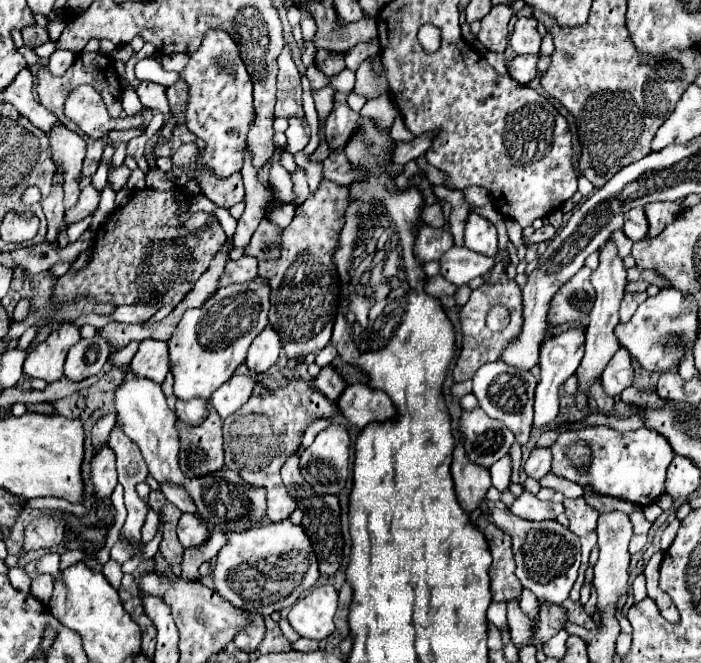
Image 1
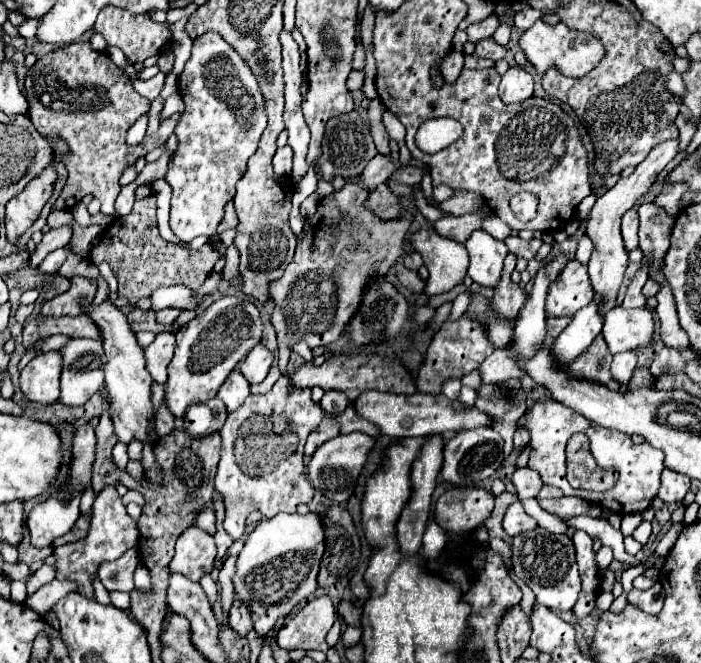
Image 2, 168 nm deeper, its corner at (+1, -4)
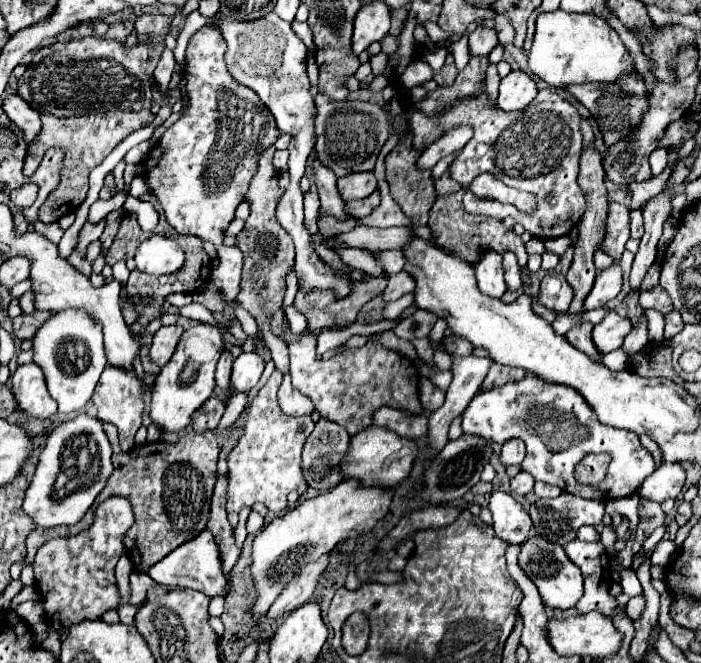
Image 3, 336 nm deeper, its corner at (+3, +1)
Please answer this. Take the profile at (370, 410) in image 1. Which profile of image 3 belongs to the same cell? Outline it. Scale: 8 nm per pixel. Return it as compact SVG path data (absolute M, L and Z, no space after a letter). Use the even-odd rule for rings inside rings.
M529 373L521 381L477 393L463 413L463 433L479 435L499 445L509 439L521 439L531 453L531 475L535 481L557 485L565 493L585 499L621 499L633 495L655 471L653 457L639 443L637 435L599 423L593 409L573 387L545 383ZM589 453L611 453L607 475L597 487L581 485L575 479L577 463Z

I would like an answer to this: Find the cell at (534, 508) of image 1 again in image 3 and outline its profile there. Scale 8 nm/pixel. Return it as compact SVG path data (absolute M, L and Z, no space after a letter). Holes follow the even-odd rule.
M493 491L489 499L489 511L493 515L493 531L499 539L507 543L525 541L531 529L531 519L509 493Z

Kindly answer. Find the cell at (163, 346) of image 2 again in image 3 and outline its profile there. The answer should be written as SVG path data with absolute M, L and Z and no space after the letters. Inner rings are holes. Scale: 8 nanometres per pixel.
M173 325L173 327L161 327L155 337L153 337L153 343L151 343L151 361L157 363L159 367L167 365L167 361L171 359L171 355L175 353L175 347L177 347L177 341L181 339L181 335L185 333L183 327L179 325Z

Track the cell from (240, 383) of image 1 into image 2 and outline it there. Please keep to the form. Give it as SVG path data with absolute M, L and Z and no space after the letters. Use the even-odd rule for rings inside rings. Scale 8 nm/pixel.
M233 370L227 382L223 382L223 386L219 388L217 398L223 400L227 412L235 412L239 406L243 406L245 398L251 394L249 388L251 384L245 380L245 376L239 370Z

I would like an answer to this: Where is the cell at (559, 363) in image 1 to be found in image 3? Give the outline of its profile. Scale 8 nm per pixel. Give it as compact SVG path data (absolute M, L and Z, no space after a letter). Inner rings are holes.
M613 263L611 267L607 267L603 271L597 271L593 289L585 299L587 311L597 309L597 307L605 307L607 301L617 297L617 293L621 291L621 285L623 285L623 271L617 263Z

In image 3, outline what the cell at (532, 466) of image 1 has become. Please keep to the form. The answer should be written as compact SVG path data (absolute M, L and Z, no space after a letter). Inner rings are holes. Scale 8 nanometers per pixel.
M525 471L517 473L511 479L511 491L517 493L517 495L527 495L529 491L533 491L533 485L535 485L535 479L529 473L525 473Z

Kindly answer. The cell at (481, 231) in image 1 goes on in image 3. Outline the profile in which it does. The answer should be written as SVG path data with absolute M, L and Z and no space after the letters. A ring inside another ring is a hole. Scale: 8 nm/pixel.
M487 251L481 255L481 261L473 263L475 275L477 275L477 283L479 283L479 291L501 299L503 293L507 291L507 285L503 281L503 267L501 267L501 255L495 251Z

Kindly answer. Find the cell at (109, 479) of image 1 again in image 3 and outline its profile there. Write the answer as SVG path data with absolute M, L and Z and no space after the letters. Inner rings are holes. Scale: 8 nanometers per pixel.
M109 497L95 511L95 521L87 531L73 537L51 539L35 555L33 573L37 591L43 597L43 611L49 625L59 633L61 641L67 637L71 625L85 619L101 619L109 609L117 609L121 603L115 565L123 555L123 535L133 525L133 513L129 501L123 497Z

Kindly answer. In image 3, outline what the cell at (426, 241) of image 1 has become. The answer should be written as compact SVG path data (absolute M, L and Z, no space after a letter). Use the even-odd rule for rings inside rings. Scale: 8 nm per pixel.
M399 249L379 251L379 253L377 253L377 265L381 265L387 275L399 273L399 271L403 269L403 263L405 263L405 257L403 257L403 253L401 253Z

